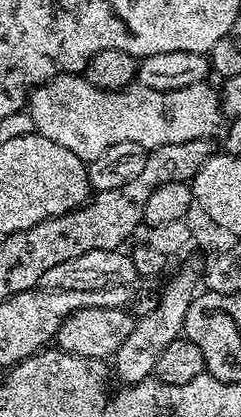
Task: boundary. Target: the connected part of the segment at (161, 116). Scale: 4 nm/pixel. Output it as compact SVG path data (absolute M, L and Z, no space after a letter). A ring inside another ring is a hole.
M81 74L57 75L30 92L28 112L37 134L48 137L48 141L56 141L56 145L64 145L64 149L72 149L76 157L89 161L100 157L100 153L111 145L120 145L120 141L136 141L147 149L153 149L160 145L180 145L180 141L213 136L213 131L217 129L218 122L223 122L224 116L219 92L215 88L213 91L208 84L203 81L171 91L148 89L141 85L131 85L123 91L105 91L89 83Z

